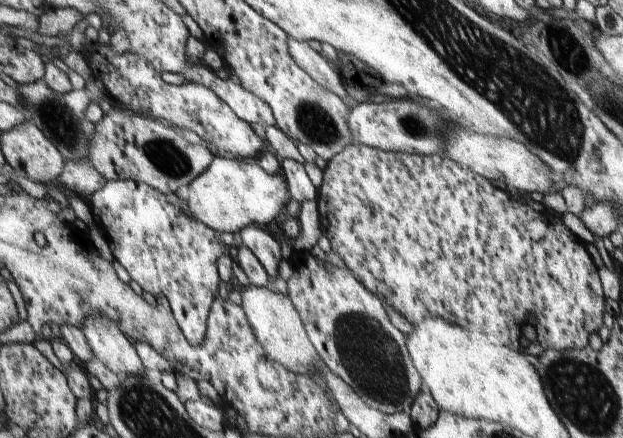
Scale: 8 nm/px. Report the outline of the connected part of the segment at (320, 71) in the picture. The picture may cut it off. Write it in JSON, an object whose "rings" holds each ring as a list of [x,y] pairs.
{"rings":[[[288,36],[288,52],[294,58],[294,62],[298,64],[298,68],[302,68],[302,72],[306,72],[306,76],[310,76],[310,80],[320,84],[328,92],[334,92],[334,96],[338,96],[338,98],[346,94],[346,90],[344,90],[346,82],[338,74],[334,74],[334,70],[328,66],[326,54],[314,52],[308,46],[308,42],[296,40],[292,36]]]}

